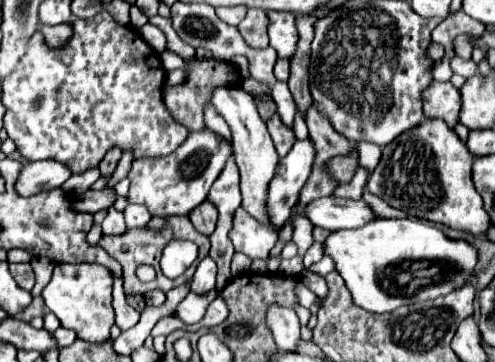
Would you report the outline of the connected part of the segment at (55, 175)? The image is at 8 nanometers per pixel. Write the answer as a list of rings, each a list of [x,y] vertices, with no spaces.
[[[58,160],[26,162],[26,166],[20,172],[16,190],[22,196],[32,196],[42,190],[60,188],[70,178],[70,174],[70,168],[66,168],[66,164],[60,164]]]

